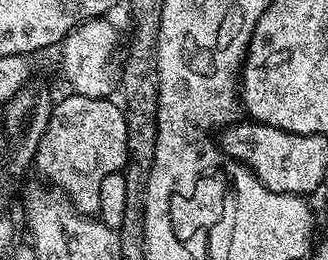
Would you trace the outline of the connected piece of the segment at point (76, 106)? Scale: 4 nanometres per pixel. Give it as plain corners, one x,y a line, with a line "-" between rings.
67,93
63,102
54,102
50,123
34,155
34,166
51,187
57,188
83,214
93,215
99,209
102,183
123,169
130,160
126,111
110,98
93,98

